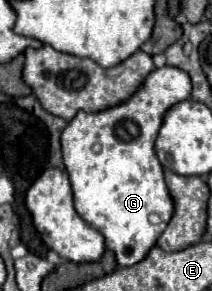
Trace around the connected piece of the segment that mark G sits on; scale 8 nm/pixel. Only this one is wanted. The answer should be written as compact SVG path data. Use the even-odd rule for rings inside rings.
M164 65L150 71L144 83L136 89L136 93L130 95L124 103L96 113L78 111L76 117L68 121L68 127L62 131L62 159L70 175L74 207L86 223L90 223L104 235L106 249L114 251L118 265L122 267L142 261L144 255L156 245L156 239L166 229L172 217L172 199L164 183L162 165L154 153L154 139L158 135L164 111L170 109L174 103L188 99L190 89L192 85L188 83L186 71L172 65Z

